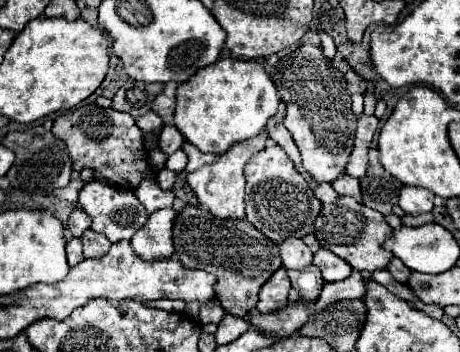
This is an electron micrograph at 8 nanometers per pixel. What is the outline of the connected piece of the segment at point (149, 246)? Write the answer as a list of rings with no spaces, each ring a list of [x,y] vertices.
[[[162,208],[150,214],[148,222],[130,240],[138,256],[146,260],[160,260],[160,258],[170,258],[174,254],[172,226],[176,216],[178,210],[174,208]]]

